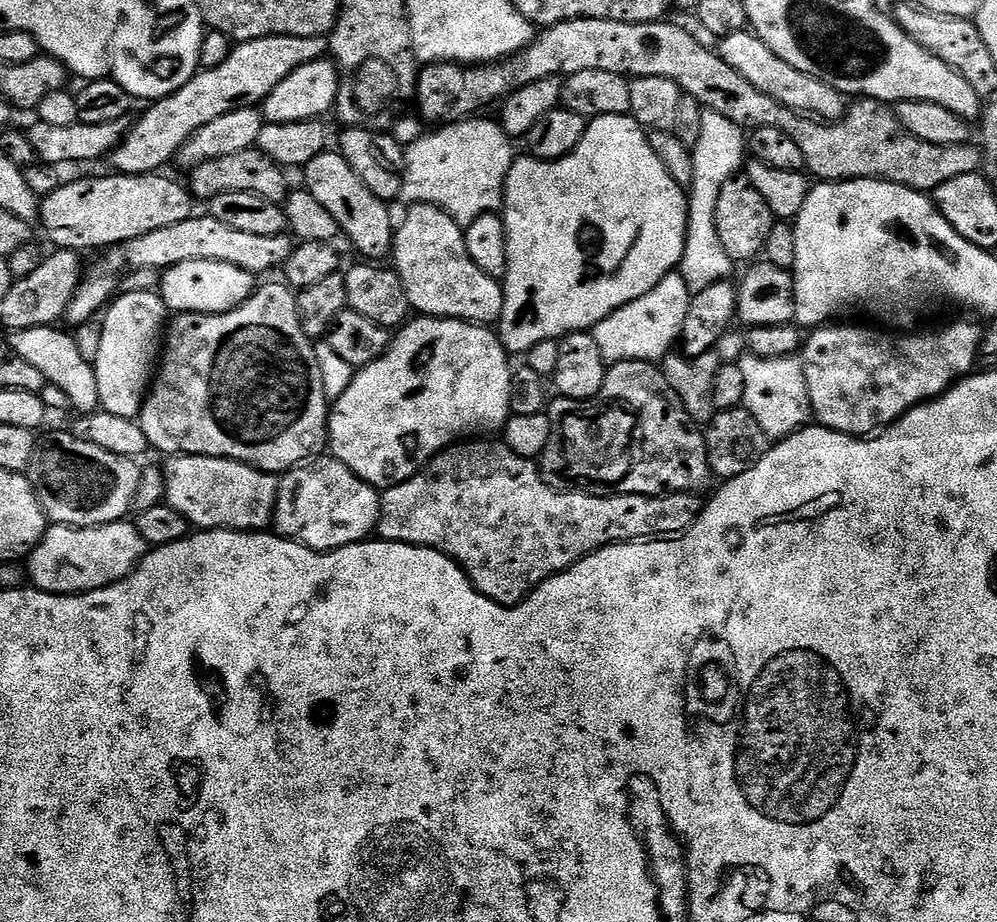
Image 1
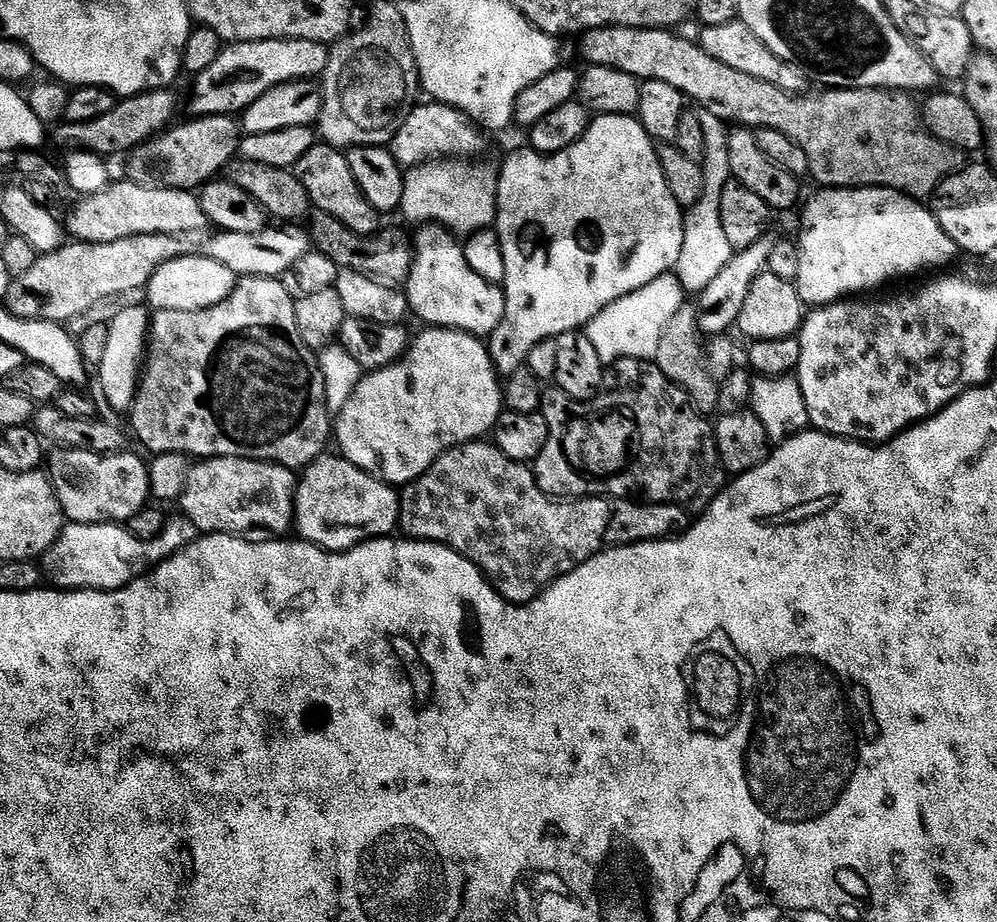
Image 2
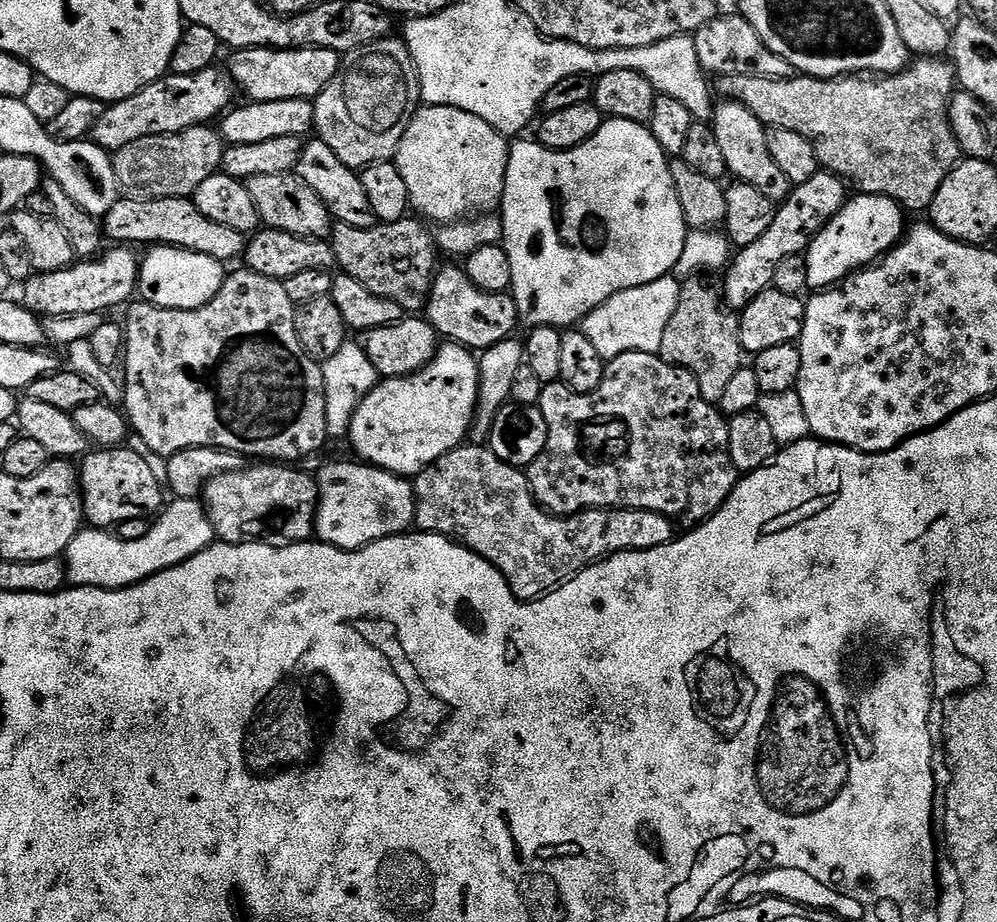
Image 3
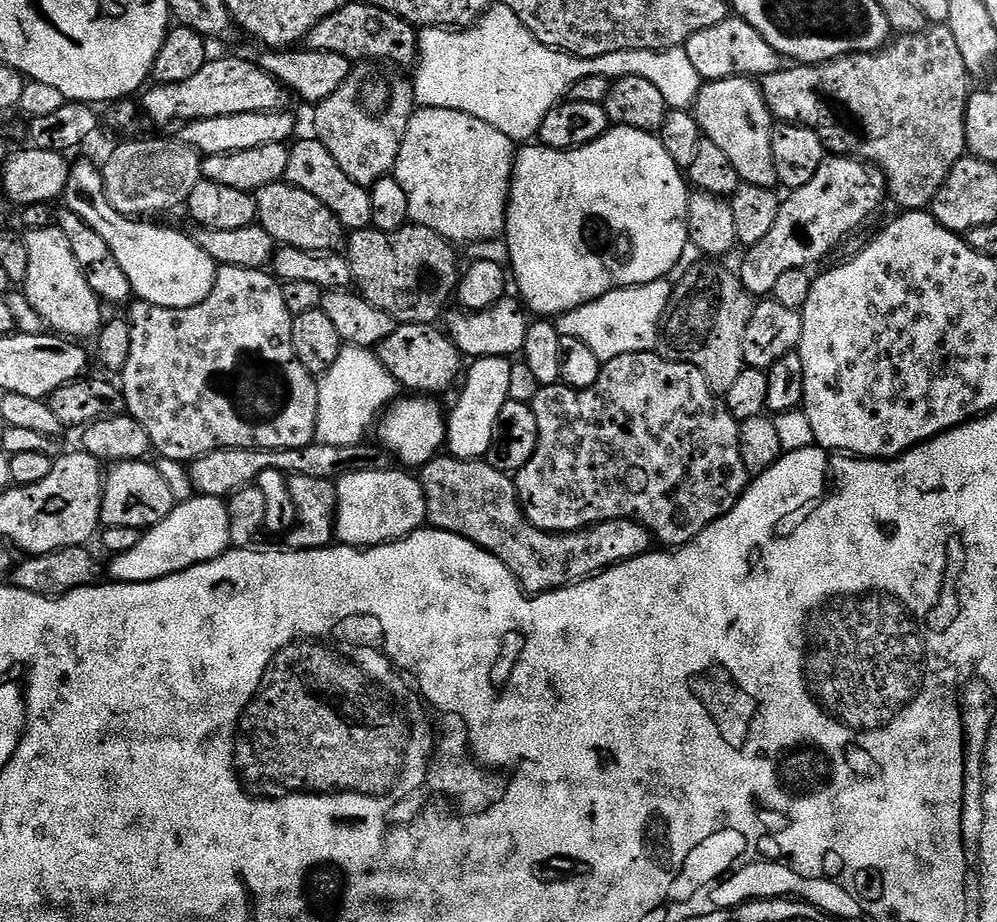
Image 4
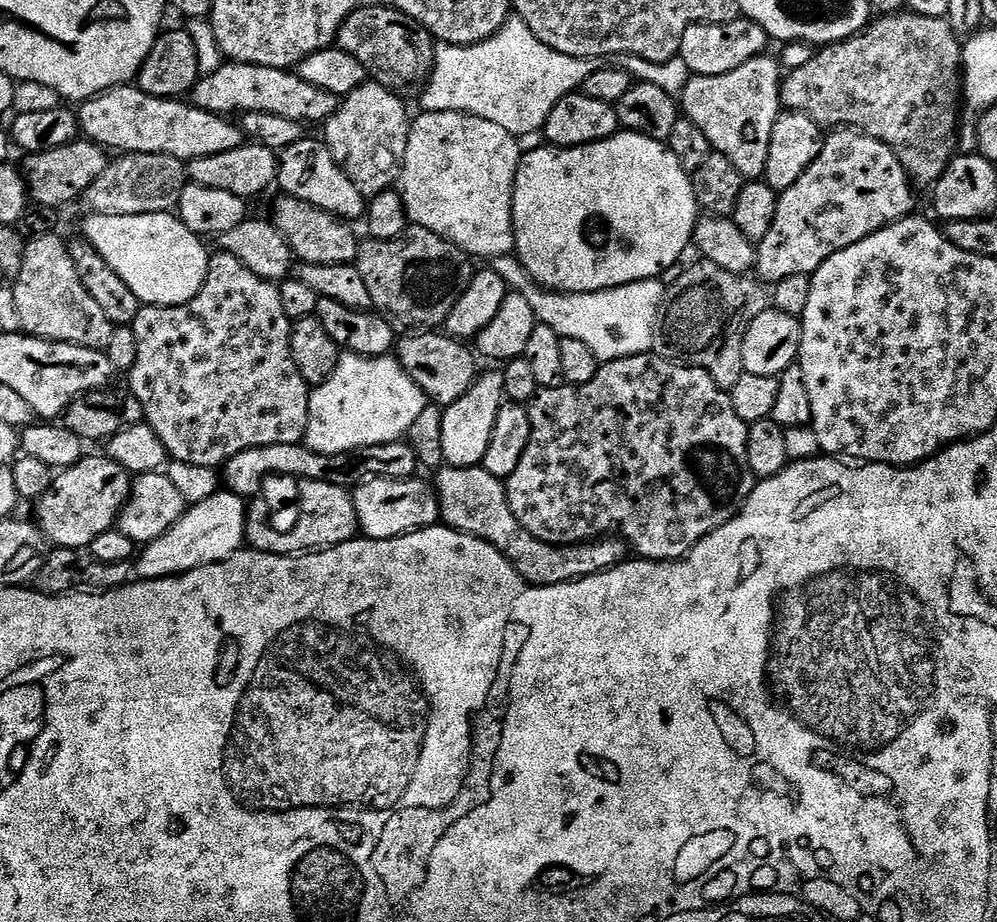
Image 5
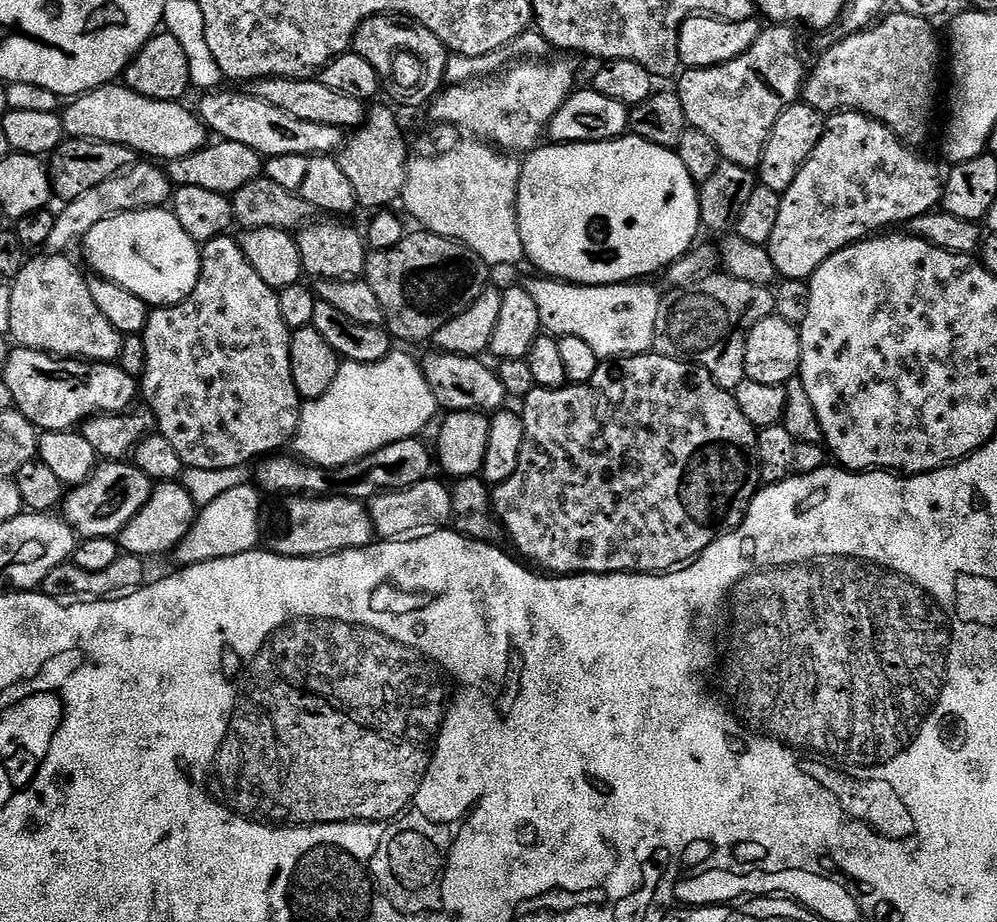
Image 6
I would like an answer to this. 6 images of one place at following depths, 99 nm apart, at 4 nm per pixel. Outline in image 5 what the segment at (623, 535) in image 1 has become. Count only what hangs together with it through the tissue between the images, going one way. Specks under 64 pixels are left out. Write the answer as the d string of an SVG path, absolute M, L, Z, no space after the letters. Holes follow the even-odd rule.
M482 466L475 468L441 467L434 479L436 497L440 503L440 518L447 527L464 532L494 546L516 568L527 582L538 588L555 584L570 584L599 572L608 572L629 559L630 549L623 539L609 534L586 544L547 544L521 528L514 510L510 510L505 481L494 478Z

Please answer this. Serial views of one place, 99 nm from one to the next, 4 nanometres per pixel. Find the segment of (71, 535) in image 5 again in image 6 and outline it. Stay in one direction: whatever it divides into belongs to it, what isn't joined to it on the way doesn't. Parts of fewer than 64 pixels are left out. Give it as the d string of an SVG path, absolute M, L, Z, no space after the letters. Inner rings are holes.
M110 460L107 462L97 463L96 468L92 471L92 476L86 482L75 485L65 495L62 505L62 518L80 538L102 538L103 536L119 537L121 530L130 522L130 518L134 518L134 514L138 514L138 510L142 510L142 506L146 506L146 502L150 498L154 482L146 474L142 474L142 470L138 470L136 465L124 460Z

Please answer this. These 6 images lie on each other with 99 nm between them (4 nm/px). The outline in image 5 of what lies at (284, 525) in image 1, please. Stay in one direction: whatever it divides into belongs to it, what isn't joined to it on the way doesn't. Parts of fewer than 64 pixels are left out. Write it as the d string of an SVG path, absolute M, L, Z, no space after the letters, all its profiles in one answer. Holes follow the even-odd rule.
M420 478L411 480L368 480L352 492L354 510L358 514L360 532L370 540L393 540L407 532L420 532L423 528L434 528L441 523L440 503L436 489L431 483L423 484Z

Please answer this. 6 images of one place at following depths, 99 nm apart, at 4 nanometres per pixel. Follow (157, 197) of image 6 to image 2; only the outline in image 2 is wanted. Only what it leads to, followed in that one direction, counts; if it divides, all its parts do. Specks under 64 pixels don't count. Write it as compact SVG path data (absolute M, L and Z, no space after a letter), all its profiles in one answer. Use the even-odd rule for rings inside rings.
M198 116L188 118L185 124L177 123L127 153L127 179L158 188L199 189L237 159L242 128L234 121L232 116Z

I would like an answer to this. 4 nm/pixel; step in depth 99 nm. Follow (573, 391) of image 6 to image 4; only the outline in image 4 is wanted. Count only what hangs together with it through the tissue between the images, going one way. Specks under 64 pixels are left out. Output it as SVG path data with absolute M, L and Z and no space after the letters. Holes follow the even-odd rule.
M655 351L635 352L634 354L622 354L618 358L607 361L603 365L602 372L605 377L624 376L624 392L622 389L616 388L614 381L602 378L594 386L583 390L569 388L563 382L543 385L532 400L530 407L527 404L508 400L506 406L502 406L502 410L498 414L498 422L494 422L494 434L490 438L487 462L490 466L494 466L494 470L515 474L516 493L520 496L524 517L538 530L543 532L577 532L580 528L589 528L591 524L601 524L607 520L633 520L643 524L651 532L652 539L657 545L668 550L683 548L698 534L702 534L702 530L706 530L706 526L710 526L715 520L727 514L740 501L740 495L749 486L750 474L742 462L742 450L740 449L740 421L734 419L728 407L709 390L702 370L698 370L693 364L682 364L679 360L667 359ZM616 444L636 444L636 461L632 461L630 453L620 453L620 448ZM596 471L608 472L608 476L612 480L621 476L628 489L625 492L608 492L607 478L596 476Z

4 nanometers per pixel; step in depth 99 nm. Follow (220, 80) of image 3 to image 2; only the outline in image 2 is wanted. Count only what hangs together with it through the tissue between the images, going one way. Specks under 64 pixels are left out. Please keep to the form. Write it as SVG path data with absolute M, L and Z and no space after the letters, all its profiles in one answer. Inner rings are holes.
M155 88L149 92L139 92L137 96L123 97L110 110L110 114L102 114L102 118L94 118L94 122L74 122L73 124L64 122L55 129L56 144L64 148L65 153L69 152L92 152L95 156L111 158L111 156L123 157L125 154L137 148L139 144L145 144L148 140L160 135L161 132L173 127L177 119L176 111L180 108L180 100L175 96L172 88Z

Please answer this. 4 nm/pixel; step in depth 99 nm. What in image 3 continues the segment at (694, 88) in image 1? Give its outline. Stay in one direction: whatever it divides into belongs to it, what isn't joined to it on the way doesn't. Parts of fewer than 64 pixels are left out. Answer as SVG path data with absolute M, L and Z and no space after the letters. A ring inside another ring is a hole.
M916 58L909 63L904 71L884 74L879 78L865 78L860 74L835 76L829 80L803 74L794 74L788 80L779 80L778 78L770 78L769 76L721 76L714 84L715 91L719 95L721 92L721 97L724 100L733 100L739 104L746 105L750 110L750 114L754 114L754 118L758 118L763 122L765 128L794 130L794 134L802 134L802 138L806 138L814 146L814 154L818 154L818 162L823 171L832 172L834 175L840 177L841 180L851 185L853 189L856 187L856 190L859 190L863 195L885 196L894 202L898 202L900 207L909 213L921 212L921 214L927 213L928 207L934 202L934 194L938 194L938 186L942 186L942 182L946 182L948 175L955 170L957 164L962 159L960 143L954 138L952 127L948 121L947 107L943 103L939 104L936 100L924 100L924 88L948 88L947 90L952 90L956 87L955 67L944 58Z

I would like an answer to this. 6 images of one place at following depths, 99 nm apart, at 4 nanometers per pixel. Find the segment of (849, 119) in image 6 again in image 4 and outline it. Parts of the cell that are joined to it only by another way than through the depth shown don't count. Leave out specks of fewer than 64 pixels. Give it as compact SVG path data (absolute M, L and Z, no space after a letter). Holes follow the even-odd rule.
M832 154L825 158L822 166L818 166L818 174L814 174L814 178L806 182L806 186L789 191L787 195L781 199L778 219L775 220L770 234L766 234L762 242L743 253L744 261L738 267L742 286L753 298L771 297L779 276L786 274L786 270L811 269L812 264L826 259L851 232L858 231L879 210L880 203L886 200L886 185L879 168L858 160L855 156Z

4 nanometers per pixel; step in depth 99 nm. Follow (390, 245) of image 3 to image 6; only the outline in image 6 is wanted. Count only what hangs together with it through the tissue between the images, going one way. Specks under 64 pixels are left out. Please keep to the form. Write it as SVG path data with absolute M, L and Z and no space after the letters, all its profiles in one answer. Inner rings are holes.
M427 230L417 231L418 232L409 231L402 238L402 242L398 242L398 246L394 246L390 250L382 250L381 252L369 251L368 261L364 267L363 275L363 279L368 281L370 290L374 290L374 295L377 296L378 302L382 302L387 331L391 333L397 341L409 340L412 344L420 344L423 340L425 340L425 342L431 341L432 336L438 334L438 330L442 330L442 326L446 326L446 322L450 322L458 314L462 314L470 306L474 306L474 302L478 302L478 298L490 284L490 280L488 280L490 268L480 260L478 254L472 252L466 245L461 244L458 240L448 240L446 237L436 236L434 233Z

